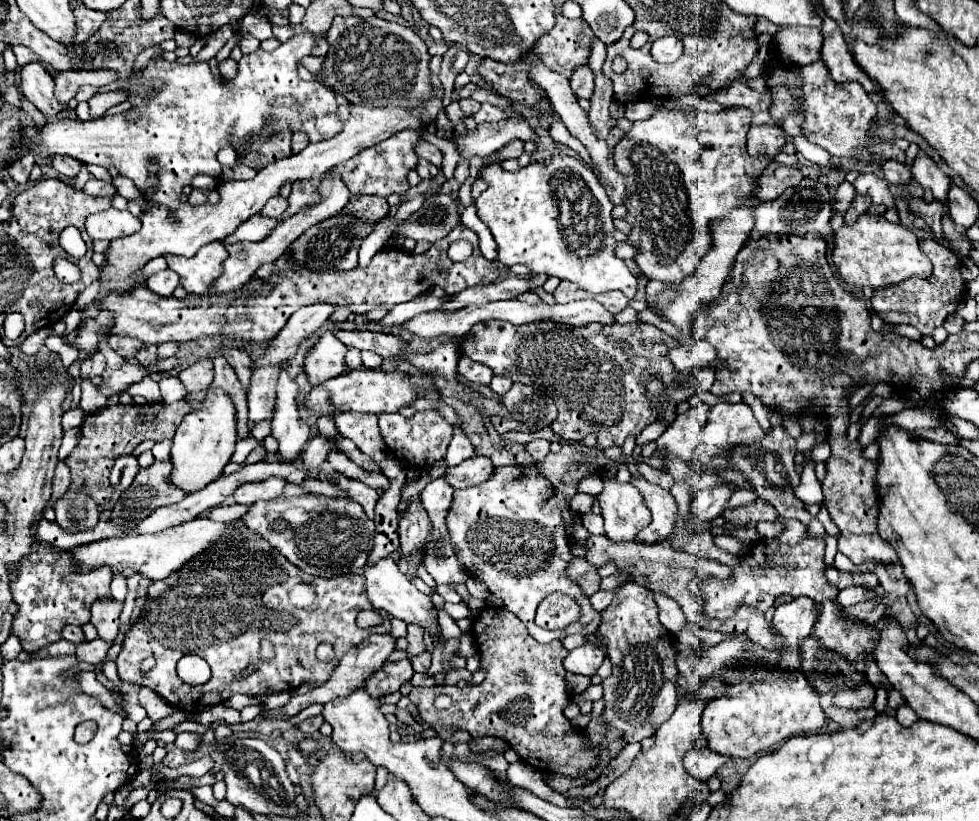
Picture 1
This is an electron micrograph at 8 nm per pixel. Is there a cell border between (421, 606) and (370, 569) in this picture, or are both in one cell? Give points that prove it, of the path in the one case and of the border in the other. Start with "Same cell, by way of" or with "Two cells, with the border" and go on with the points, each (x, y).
Same cell, by way of (395, 589)

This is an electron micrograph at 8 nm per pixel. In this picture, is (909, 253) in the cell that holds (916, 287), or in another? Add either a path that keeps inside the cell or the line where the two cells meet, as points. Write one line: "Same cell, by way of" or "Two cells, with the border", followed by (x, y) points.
Two cells, with the border (888, 286), (906, 281), (907, 278), (930, 277), (932, 274), (932, 264), (930, 258), (927, 258), (927, 255), (921, 250), (920, 239)

